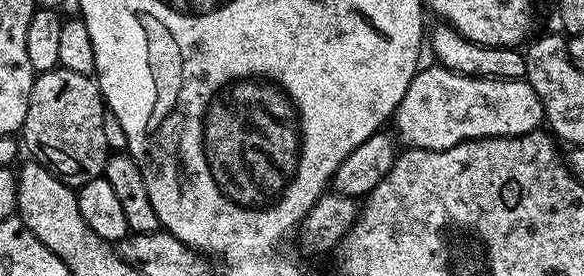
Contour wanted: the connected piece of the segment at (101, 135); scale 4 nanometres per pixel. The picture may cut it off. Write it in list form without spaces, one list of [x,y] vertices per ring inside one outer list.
[[[63,68],[55,70],[45,70],[37,73],[32,79],[32,91],[30,92],[30,104],[26,108],[26,120],[22,127],[22,135],[24,134],[24,142],[22,138],[22,146],[29,150],[31,157],[35,161],[42,163],[43,166],[48,167],[52,173],[58,175],[66,185],[73,188],[84,186],[90,180],[101,177],[104,173],[104,166],[108,162],[108,155],[110,153],[108,145],[106,144],[106,128],[104,127],[104,116],[106,107],[104,104],[104,97],[100,94],[100,84],[91,74],[83,74],[82,72],[70,72]]]

